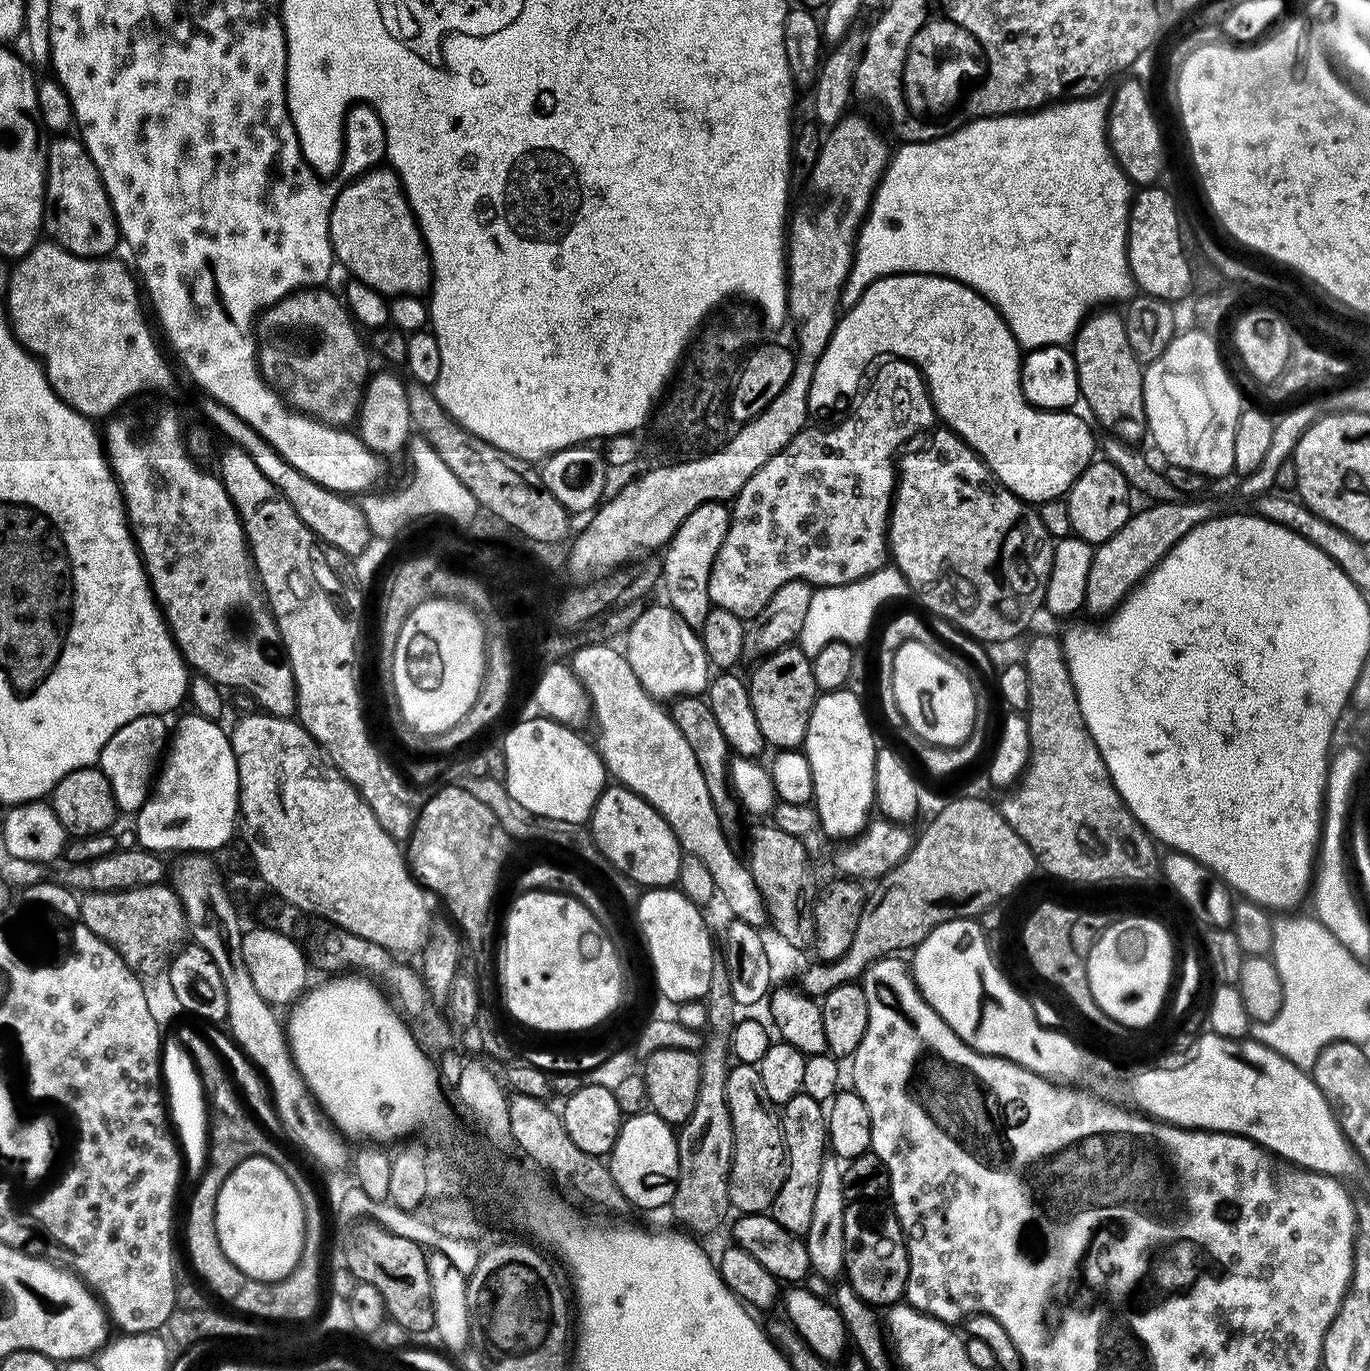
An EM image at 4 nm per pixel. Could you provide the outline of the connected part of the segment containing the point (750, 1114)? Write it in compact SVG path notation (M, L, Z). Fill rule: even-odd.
M733 1063L728 1069L724 1083L724 1101L728 1103L728 1117L732 1120L732 1166L728 1170L728 1202L737 1213L767 1213L772 1206L772 1197L785 1167L784 1140L773 1109L766 1103L760 1091L760 1070L754 1064Z

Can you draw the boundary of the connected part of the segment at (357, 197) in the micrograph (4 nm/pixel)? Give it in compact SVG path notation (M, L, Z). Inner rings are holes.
M377 166L343 187L335 193L328 219L335 259L385 298L423 297L432 287L432 260L399 176L391 167Z

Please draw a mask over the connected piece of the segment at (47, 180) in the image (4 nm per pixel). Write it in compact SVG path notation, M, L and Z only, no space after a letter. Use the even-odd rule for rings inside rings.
M73 136L48 140L48 173L44 176L44 232L49 241L61 244L70 254L91 260L108 258L115 253L112 251L115 250L116 243L121 243L120 228L116 225L116 215L104 180L98 166L94 166L94 158L90 158L83 139Z

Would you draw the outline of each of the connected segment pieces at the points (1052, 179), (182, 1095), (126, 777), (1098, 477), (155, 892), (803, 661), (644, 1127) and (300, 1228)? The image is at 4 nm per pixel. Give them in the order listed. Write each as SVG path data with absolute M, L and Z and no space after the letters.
M1062 100L1054 104L1037 108L1035 111L1015 113L1014 120L1027 124L1016 136L1013 146L996 148L996 126L991 116L981 116L976 123L956 128L949 135L931 142L908 142L904 148L895 149L889 159L888 167L880 177L880 185L872 195L872 205L864 217L864 225L856 237L856 254L852 258L852 269L842 289L842 300L851 306L860 301L862 293L881 276L898 276L902 272L925 272L928 276L950 276L960 284L973 288L979 296L985 296L991 302L1008 328L1016 335L1016 342L1021 349L1031 350L1052 345L1067 345L1075 340L1076 332L1093 310L1108 306L1111 300L1127 301L1134 292L1132 271L1128 265L1128 209L1129 201L1116 200L1105 208L1088 205L1088 196L1104 184L1104 172L1100 168L1088 168L1088 160L1109 159L1110 145L1104 127L1104 112L1096 100Z
M166 1038L166 1062L166 1080L162 1080L162 1084L156 1086L156 1095L160 1104L166 1104L164 1114L170 1134L168 1142L176 1155L178 1174L196 1174L205 1167L204 1155L207 1154L208 1148L210 1149L210 1116L206 1111L204 1085L201 1084L200 1075L196 1072L196 1063L192 1061L179 1039Z
M163 715L139 716L134 722L126 722L122 730L106 742L100 751L98 767L106 774L110 782L110 790L116 799L117 809L121 813L135 814L145 804L154 784L154 777L158 772L158 765L166 752L166 745L170 740L170 724L167 724Z
M1095 459L1084 468L1083 474L1072 483L1066 494L1066 510L1071 531L1093 546L1109 540L1127 523L1132 514L1132 508L1126 500L1128 494L1130 487L1121 470L1106 459Z
M164 882L81 895L78 920L94 934L98 934L98 938L106 941L133 970L141 973L159 964L160 967L167 965L173 953L186 940L184 913L173 889Z
M784 646L781 652L773 651L763 657L761 664L747 677L750 706L754 706L754 718L758 718L758 730L762 730L765 745L773 749L799 749L808 733L812 708L816 704L818 689L812 673L812 660L798 646Z
M641 1110L625 1115L606 1165L618 1190L635 1208L660 1208L671 1205L678 1174L677 1133L667 1119L651 1110Z
M248 1154L233 1166L220 1183L220 1193L214 1201L216 1237L230 1262L238 1266L249 1280L281 1280L289 1276L300 1260L304 1245L304 1211L302 1198L294 1190L294 1182L276 1165L275 1159L264 1154Z

